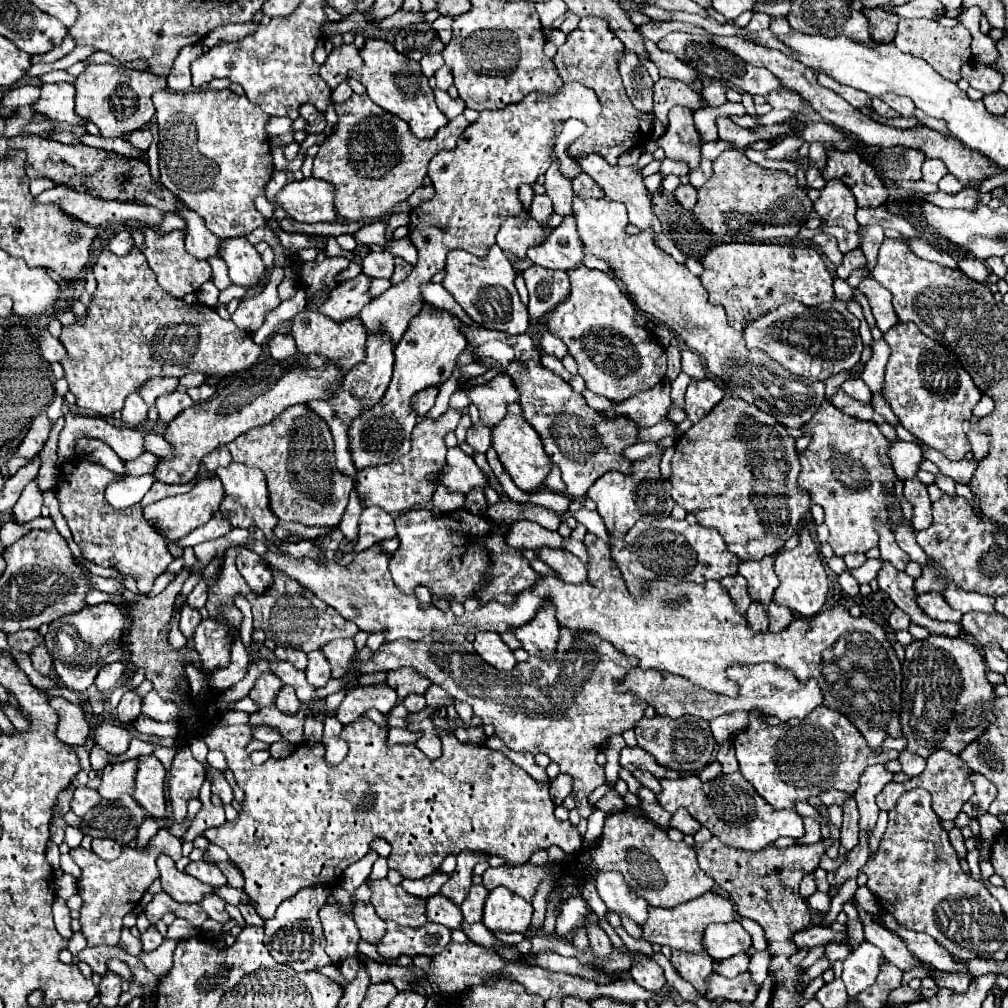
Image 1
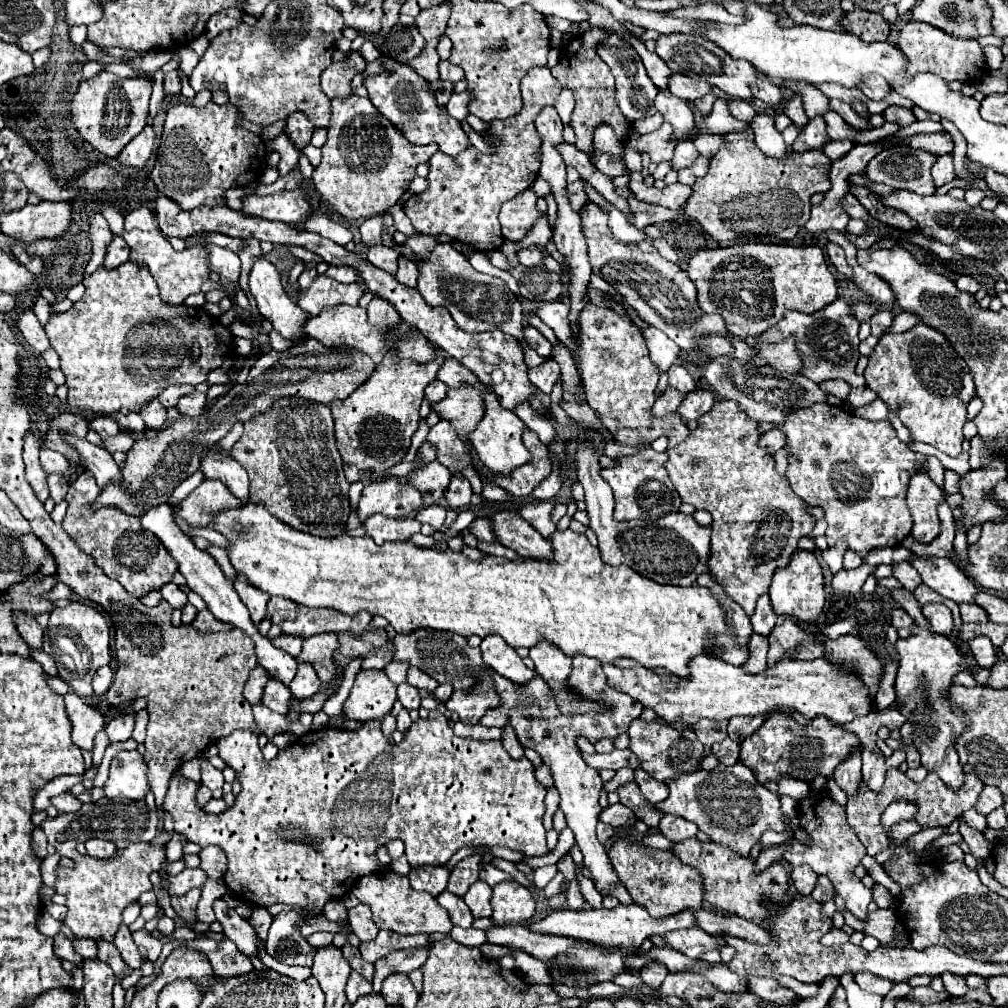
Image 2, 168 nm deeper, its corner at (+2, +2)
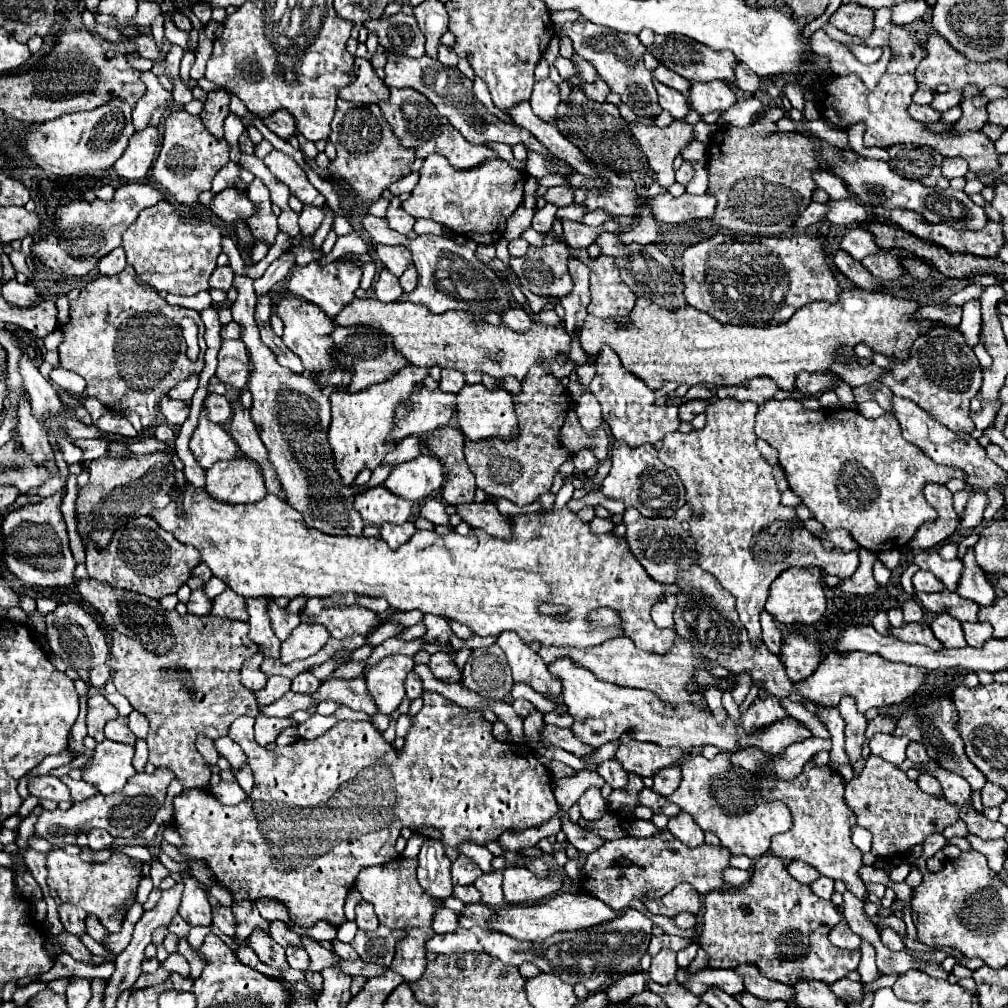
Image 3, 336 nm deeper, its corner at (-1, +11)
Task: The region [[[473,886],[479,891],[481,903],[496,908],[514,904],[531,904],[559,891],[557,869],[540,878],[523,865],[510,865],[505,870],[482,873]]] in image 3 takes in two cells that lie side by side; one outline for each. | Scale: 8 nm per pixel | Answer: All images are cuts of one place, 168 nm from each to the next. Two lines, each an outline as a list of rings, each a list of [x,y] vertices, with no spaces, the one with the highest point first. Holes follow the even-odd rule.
[[[510,865],[502,871],[502,890],[504,906],[531,904],[558,893],[559,874],[552,869],[545,878],[540,878],[523,865]]]
[[[494,870],[489,874],[482,873],[482,876],[476,878],[473,886],[480,893],[481,903],[492,908],[504,906],[501,870]]]

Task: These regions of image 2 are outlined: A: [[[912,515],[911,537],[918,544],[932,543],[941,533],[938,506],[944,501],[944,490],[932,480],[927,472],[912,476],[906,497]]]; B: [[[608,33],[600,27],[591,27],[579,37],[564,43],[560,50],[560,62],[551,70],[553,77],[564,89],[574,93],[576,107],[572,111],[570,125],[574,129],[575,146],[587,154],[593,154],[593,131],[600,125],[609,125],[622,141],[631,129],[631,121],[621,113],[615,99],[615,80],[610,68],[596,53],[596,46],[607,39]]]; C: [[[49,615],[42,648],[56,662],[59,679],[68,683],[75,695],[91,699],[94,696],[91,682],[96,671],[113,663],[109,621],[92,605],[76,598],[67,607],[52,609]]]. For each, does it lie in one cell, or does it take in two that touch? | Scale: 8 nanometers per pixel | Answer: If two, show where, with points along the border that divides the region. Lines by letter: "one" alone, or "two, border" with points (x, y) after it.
A: one
B: one
C: one

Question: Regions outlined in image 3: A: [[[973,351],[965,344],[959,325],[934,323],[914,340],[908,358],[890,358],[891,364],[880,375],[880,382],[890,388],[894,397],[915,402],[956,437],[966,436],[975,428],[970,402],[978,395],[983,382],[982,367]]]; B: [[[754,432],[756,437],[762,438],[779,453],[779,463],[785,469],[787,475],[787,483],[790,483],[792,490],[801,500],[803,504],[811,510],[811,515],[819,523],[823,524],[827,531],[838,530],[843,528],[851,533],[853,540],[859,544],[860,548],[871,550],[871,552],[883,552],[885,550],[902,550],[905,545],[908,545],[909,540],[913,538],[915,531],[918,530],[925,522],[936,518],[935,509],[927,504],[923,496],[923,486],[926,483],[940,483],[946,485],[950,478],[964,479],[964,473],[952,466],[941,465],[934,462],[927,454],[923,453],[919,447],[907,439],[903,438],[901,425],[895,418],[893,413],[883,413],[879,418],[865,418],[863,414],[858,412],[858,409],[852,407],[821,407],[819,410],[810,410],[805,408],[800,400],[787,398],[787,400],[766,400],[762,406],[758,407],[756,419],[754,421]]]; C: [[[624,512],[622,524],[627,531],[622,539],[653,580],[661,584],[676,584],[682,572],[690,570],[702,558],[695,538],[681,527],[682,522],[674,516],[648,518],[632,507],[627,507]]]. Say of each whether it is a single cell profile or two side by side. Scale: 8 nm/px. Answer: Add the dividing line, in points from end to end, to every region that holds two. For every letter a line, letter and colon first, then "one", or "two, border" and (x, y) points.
A: one
B: one
C: one

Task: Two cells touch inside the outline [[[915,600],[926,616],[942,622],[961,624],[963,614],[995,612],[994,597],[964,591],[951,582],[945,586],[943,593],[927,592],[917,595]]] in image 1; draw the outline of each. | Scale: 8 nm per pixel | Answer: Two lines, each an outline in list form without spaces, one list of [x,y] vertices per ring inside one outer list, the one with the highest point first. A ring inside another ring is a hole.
[[[949,582],[941,595],[946,599],[948,605],[951,605],[953,609],[963,614],[970,612],[989,614],[995,612],[994,597],[964,591],[964,589],[960,589],[960,587],[956,586],[955,583]]]
[[[935,591],[923,593],[923,595],[917,595],[915,600],[918,607],[930,619],[958,624],[962,622],[963,613],[948,605],[948,602],[946,602],[946,599],[940,593]]]

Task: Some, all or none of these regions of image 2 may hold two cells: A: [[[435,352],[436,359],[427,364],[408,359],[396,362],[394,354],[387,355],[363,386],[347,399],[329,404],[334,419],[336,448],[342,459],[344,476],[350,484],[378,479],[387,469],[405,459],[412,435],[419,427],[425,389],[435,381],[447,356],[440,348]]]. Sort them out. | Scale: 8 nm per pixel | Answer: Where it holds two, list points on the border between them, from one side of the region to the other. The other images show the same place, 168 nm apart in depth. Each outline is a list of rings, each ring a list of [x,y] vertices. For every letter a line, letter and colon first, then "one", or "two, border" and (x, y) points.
A: one

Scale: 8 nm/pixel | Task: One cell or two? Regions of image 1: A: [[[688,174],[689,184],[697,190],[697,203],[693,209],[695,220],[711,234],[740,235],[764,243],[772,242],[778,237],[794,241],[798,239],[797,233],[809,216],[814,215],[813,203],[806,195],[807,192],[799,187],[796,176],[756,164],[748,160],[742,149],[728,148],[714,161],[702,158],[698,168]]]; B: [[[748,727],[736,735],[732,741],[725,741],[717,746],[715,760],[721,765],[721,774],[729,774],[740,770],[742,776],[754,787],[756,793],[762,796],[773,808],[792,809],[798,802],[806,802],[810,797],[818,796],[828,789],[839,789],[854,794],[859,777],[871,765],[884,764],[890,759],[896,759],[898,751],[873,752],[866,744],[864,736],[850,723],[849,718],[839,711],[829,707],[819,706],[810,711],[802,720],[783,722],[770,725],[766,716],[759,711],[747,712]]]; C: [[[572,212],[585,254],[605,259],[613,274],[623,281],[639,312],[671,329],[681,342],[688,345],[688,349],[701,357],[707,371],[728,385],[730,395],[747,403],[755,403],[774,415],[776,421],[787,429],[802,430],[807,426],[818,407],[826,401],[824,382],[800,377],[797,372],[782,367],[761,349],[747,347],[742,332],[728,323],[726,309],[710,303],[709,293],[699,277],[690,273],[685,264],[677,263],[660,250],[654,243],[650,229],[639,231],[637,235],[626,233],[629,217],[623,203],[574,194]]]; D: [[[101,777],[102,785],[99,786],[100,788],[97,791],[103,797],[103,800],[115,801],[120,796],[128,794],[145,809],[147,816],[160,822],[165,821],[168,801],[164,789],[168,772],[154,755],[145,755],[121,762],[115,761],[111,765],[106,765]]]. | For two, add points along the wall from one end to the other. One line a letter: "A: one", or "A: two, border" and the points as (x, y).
A: two, border (713, 161), (711, 176), (697, 190)
B: two, border (732, 741), (735, 755), (739, 769)
C: one
D: two, border (138, 758), (134, 789), (131, 795)

